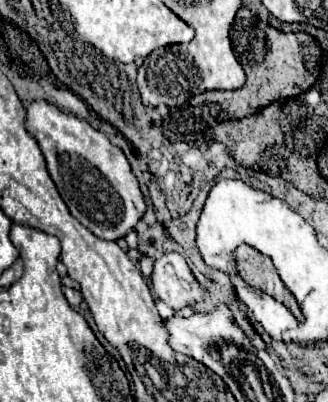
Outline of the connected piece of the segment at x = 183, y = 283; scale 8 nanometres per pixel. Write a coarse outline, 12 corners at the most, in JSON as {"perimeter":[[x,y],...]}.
{"perimeter":[[178,252],[154,260],[154,294],[176,312],[204,298]]}

